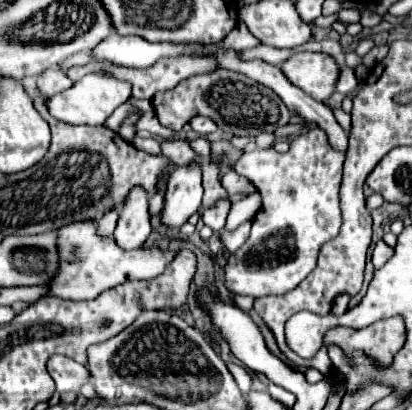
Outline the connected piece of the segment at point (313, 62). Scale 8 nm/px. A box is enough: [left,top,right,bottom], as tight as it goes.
[282,52,340,102]

